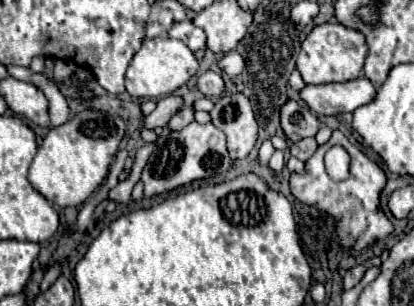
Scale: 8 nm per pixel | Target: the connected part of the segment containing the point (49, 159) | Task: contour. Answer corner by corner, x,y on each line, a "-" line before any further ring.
86,109
72,115
64,125
52,127
38,147
28,173
32,187
60,207
82,205
108,177
108,169
124,133
126,121
120,115
98,109

